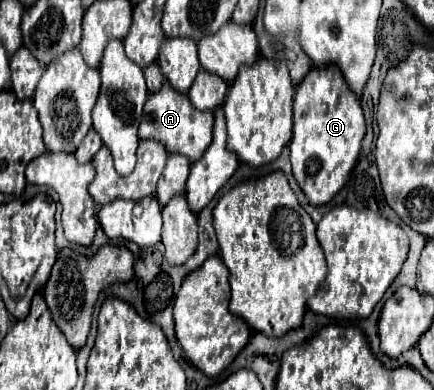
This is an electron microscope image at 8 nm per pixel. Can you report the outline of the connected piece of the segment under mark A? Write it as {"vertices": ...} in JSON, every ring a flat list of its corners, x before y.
{"vertices":[[165,82,163,88,159,92,151,94,145,102,143,120,139,124,139,138,141,140,157,140,171,154,183,154,191,162,195,162,197,158,203,156,203,152,209,148,209,144,213,140,213,122,215,122,213,112,201,112,201,110,193,108,187,94,173,90]]}

